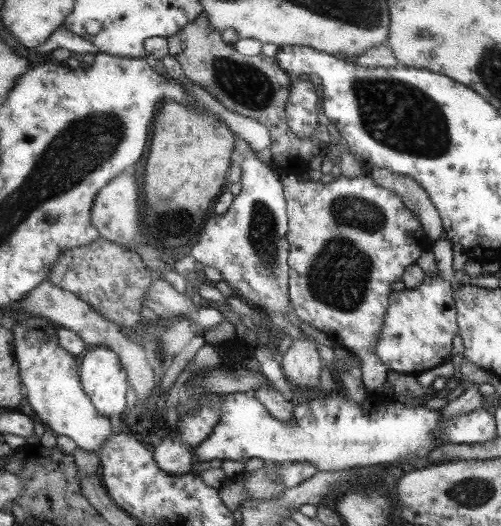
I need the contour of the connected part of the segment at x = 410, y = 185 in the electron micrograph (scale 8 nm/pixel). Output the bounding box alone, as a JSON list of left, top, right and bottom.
[370,168,445,241]

